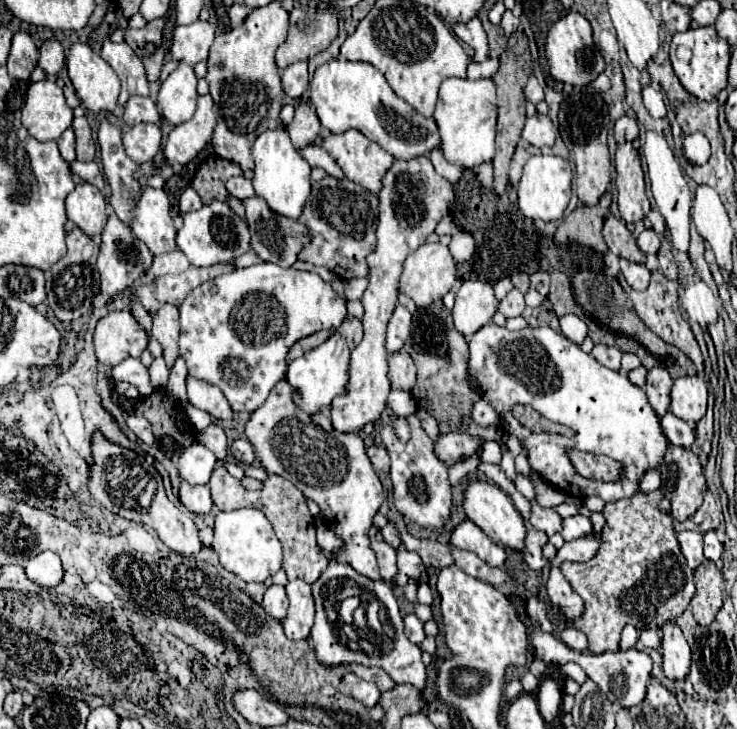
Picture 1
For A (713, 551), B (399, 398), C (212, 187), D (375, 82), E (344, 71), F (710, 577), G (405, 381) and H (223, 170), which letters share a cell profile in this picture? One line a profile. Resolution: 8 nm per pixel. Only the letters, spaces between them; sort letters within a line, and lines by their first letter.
A
B
C H
D E
F
G

